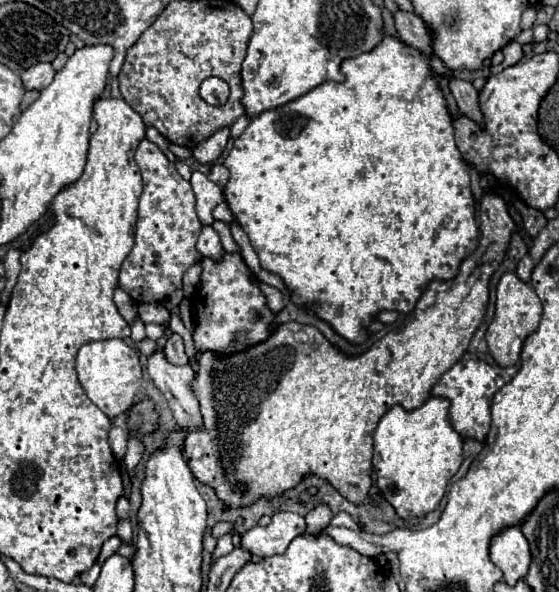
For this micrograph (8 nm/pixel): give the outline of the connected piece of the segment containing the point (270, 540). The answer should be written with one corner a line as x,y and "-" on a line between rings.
275,512
271,519
271,524
265,528
251,528
241,536
241,548
255,554
255,556
275,556
275,554
283,554
285,548
291,544
291,540
299,534
305,532
305,520
301,518
301,514
295,512

